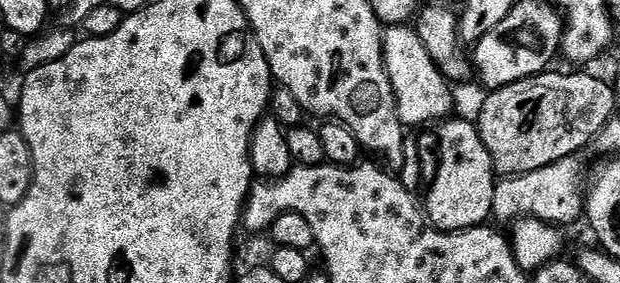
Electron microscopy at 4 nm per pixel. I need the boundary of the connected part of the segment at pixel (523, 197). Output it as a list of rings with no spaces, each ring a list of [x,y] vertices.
[[[568,155],[555,165],[535,169],[535,173],[511,175],[497,179],[493,198],[492,218],[513,225],[520,219],[538,219],[554,225],[573,223],[582,218],[585,210],[583,198],[583,171],[577,155]]]

